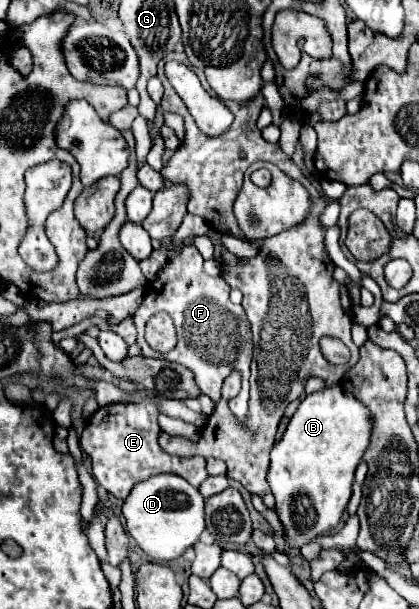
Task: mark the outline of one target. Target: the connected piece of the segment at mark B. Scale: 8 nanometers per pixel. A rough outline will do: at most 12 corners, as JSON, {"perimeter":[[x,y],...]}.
{"perimeter":[[340,386],[308,394],[270,452],[290,548],[336,528],[372,434]]}

